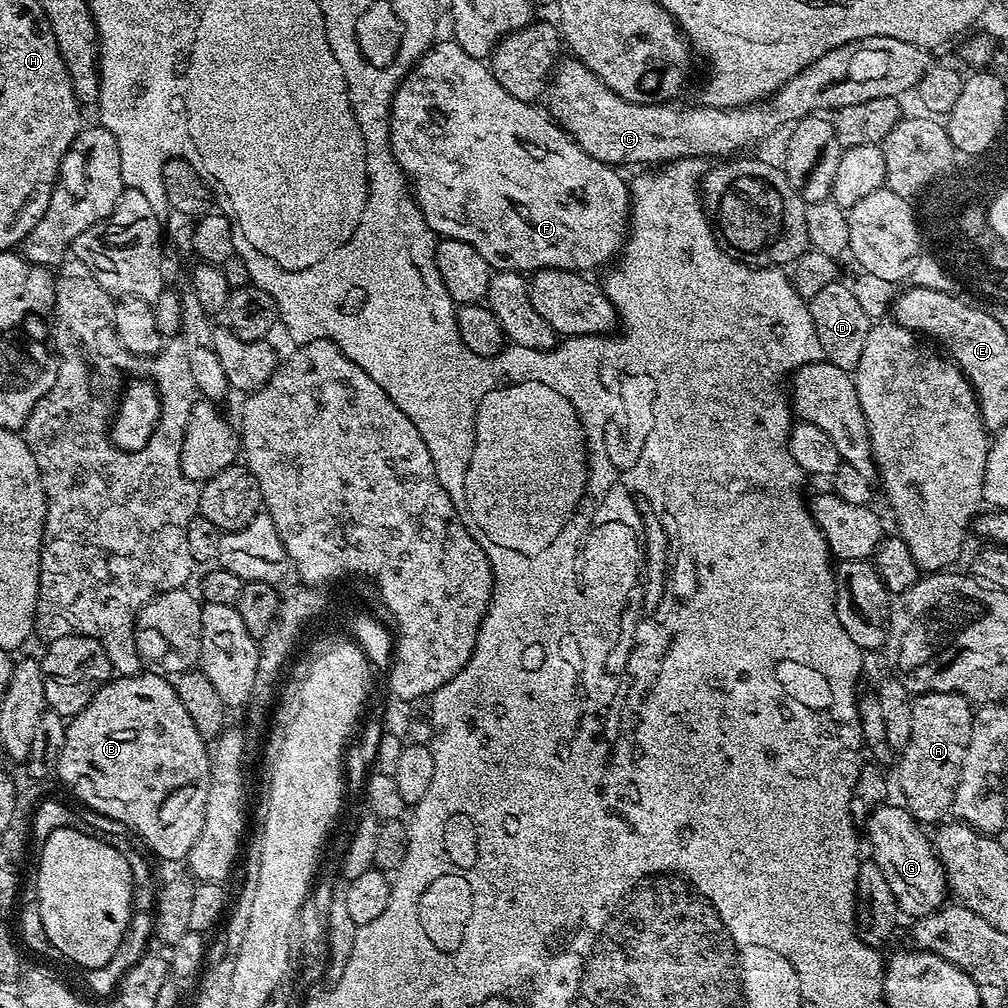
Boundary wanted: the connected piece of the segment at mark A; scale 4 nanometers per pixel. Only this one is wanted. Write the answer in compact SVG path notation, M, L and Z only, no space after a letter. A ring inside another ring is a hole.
M921 692L913 699L910 714L910 742L899 749L896 780L907 808L921 826L939 825L952 811L954 790L958 790L958 774L962 774L962 758L970 742L974 715L973 705L960 692Z

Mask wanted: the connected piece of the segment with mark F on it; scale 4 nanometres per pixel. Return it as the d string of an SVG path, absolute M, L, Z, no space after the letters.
M447 38L437 43L435 46L428 49L423 56L420 57L419 62L415 68L408 70L408 75L404 77L403 82L396 87L396 92L392 95L392 115L390 117L390 131L388 133L388 145L392 147L394 158L398 162L398 166L404 172L405 176L410 178L410 188L416 197L416 205L422 210L422 214L426 218L426 222L432 227L433 232L437 237L447 238L450 240L457 240L458 242L466 242L470 246L474 246L474 250L478 250L478 254L482 254L482 258L486 258L488 267L493 270L501 272L518 272L521 274L531 274L538 272L542 268L566 268L569 270L588 270L584 268L596 268L599 264L607 265L623 248L626 237L629 235L628 221L630 219L630 184L627 179L623 180L619 176L617 169L610 164L603 164L598 162L598 158L590 158L590 154L586 154L586 150L582 150L582 146L578 146L576 141L564 131L552 118L548 115L543 107L535 108L535 103L527 100L519 100L514 98L514 94L510 94L506 90L502 90L502 86L498 82L498 78L494 78L491 67L484 60L474 58L470 54L466 54L466 50L462 50L462 46L457 44L455 39Z

